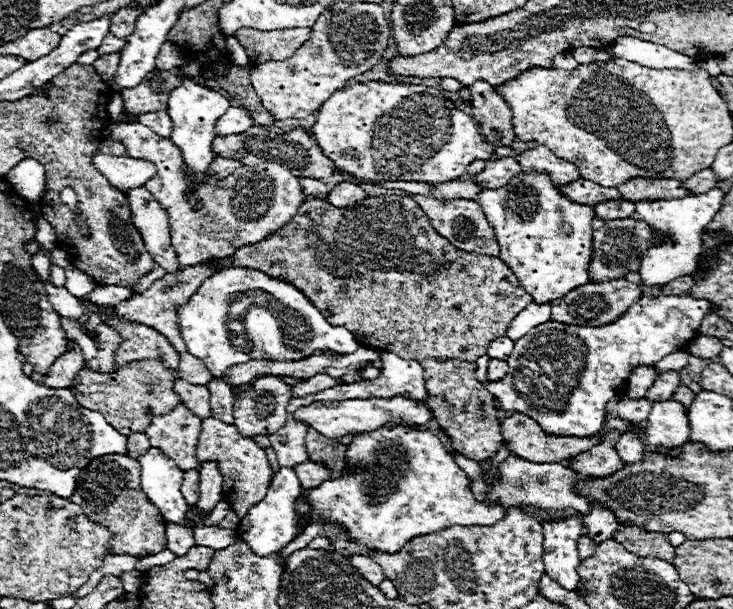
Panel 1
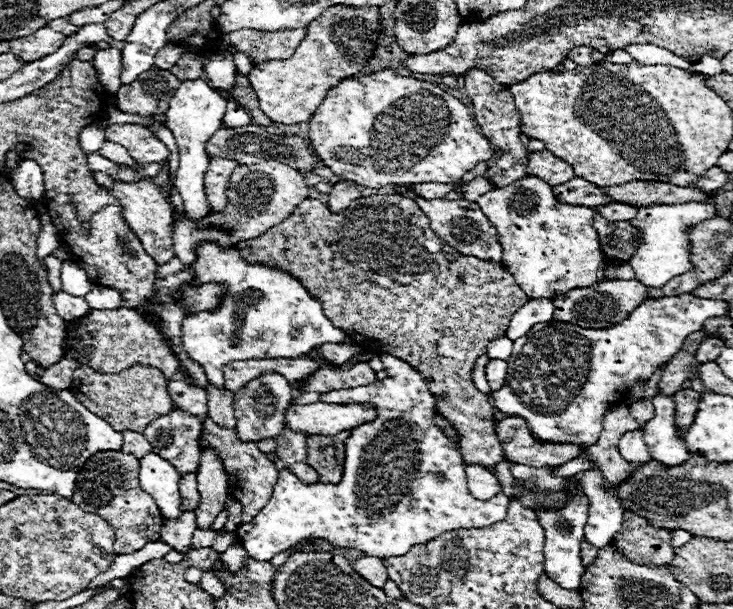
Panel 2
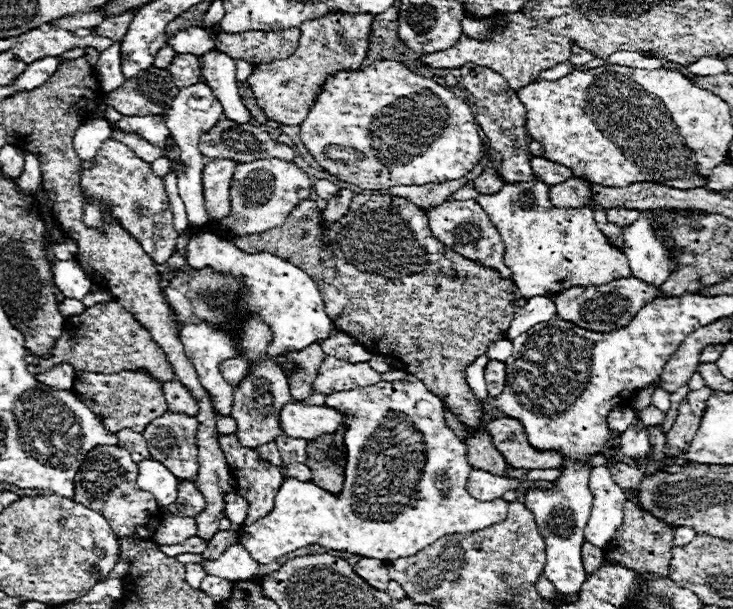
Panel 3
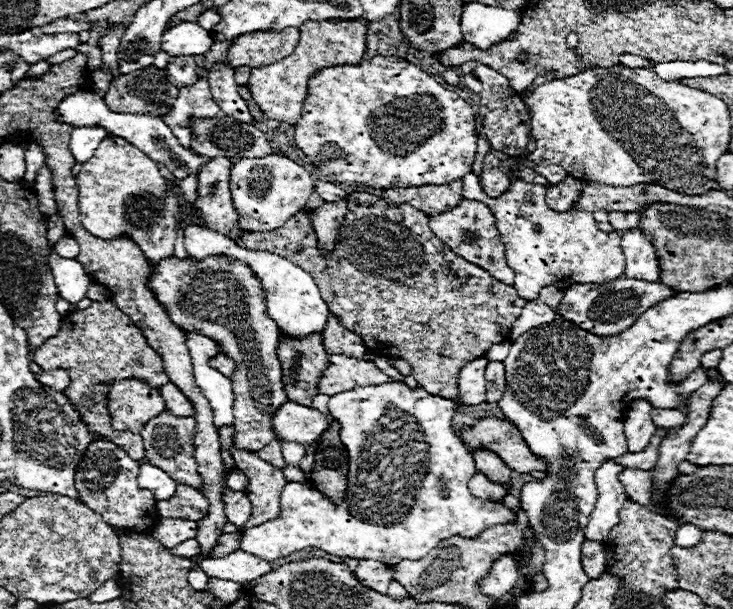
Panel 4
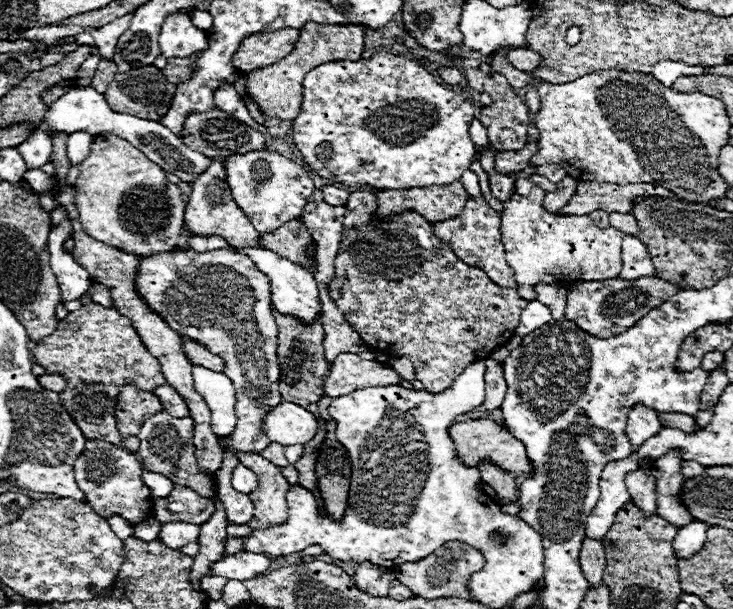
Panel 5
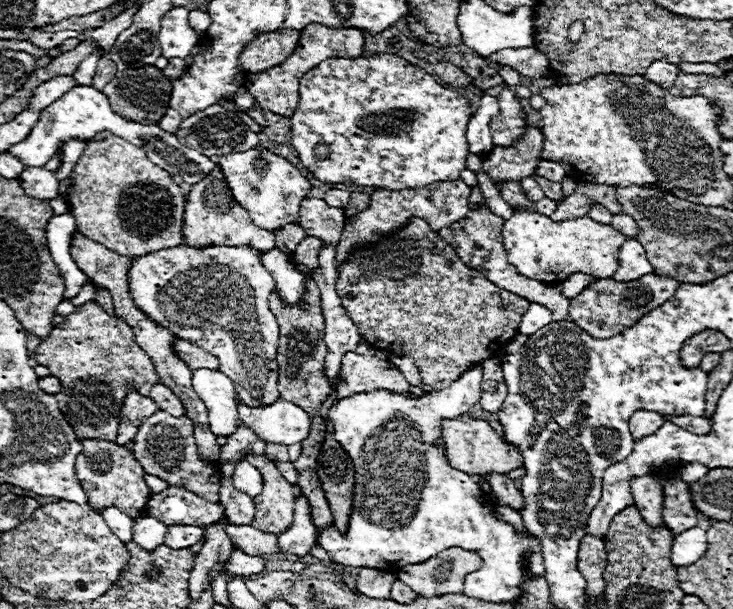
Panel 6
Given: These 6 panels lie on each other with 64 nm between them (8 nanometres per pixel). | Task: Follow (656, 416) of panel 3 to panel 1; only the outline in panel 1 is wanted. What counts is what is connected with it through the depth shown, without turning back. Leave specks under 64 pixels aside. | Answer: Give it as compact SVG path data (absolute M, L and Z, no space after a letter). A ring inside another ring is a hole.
M614 396L606 404L606 414L612 414L616 418L622 418L622 420L628 420L628 422L634 422L634 424L646 422L650 410L652 410L652 404L644 398L630 400L626 396Z

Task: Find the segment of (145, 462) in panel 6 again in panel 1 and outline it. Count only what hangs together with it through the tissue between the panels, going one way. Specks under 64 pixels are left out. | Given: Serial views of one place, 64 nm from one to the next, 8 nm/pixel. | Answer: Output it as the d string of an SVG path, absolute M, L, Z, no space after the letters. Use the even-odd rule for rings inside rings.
M182 402L170 412L170 414L164 414L164 416L154 416L148 430L144 432L150 440L150 444L154 448L160 448L168 458L172 458L176 464L182 466L182 470L190 470L190 468L198 468L198 462L196 462L196 440L198 440L198 434L200 434L200 424L202 424L202 418L198 418L196 414L192 414Z

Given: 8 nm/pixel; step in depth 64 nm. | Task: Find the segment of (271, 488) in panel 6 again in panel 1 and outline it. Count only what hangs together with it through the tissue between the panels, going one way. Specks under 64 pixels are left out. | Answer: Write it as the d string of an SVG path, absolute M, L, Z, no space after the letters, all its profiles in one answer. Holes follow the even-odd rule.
M206 418L196 442L196 460L200 466L204 462L218 464L218 470L224 478L224 500L230 504L238 518L242 518L248 512L248 506L260 502L260 498L264 498L264 494L268 492L272 470L268 466L266 454L252 438L242 436L234 424L224 424L216 418Z

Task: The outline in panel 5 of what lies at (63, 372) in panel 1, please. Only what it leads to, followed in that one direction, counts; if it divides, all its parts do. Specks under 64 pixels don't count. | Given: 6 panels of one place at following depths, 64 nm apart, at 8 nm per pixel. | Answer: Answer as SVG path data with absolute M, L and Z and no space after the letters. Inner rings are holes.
M42 374L42 376L38 376L38 382L40 382L40 386L44 386L46 390L56 390L56 392L60 392L60 390L66 388L66 382L64 382L64 376L62 376L62 374Z

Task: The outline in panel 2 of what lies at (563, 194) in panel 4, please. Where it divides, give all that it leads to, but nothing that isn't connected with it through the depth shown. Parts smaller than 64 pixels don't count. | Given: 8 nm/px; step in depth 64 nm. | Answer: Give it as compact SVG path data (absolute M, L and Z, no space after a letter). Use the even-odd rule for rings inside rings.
M572 178L566 184L554 186L556 194L560 194L562 202L572 202L574 206L602 206L604 202L612 202L610 194L606 194L600 186L586 182L584 178Z

